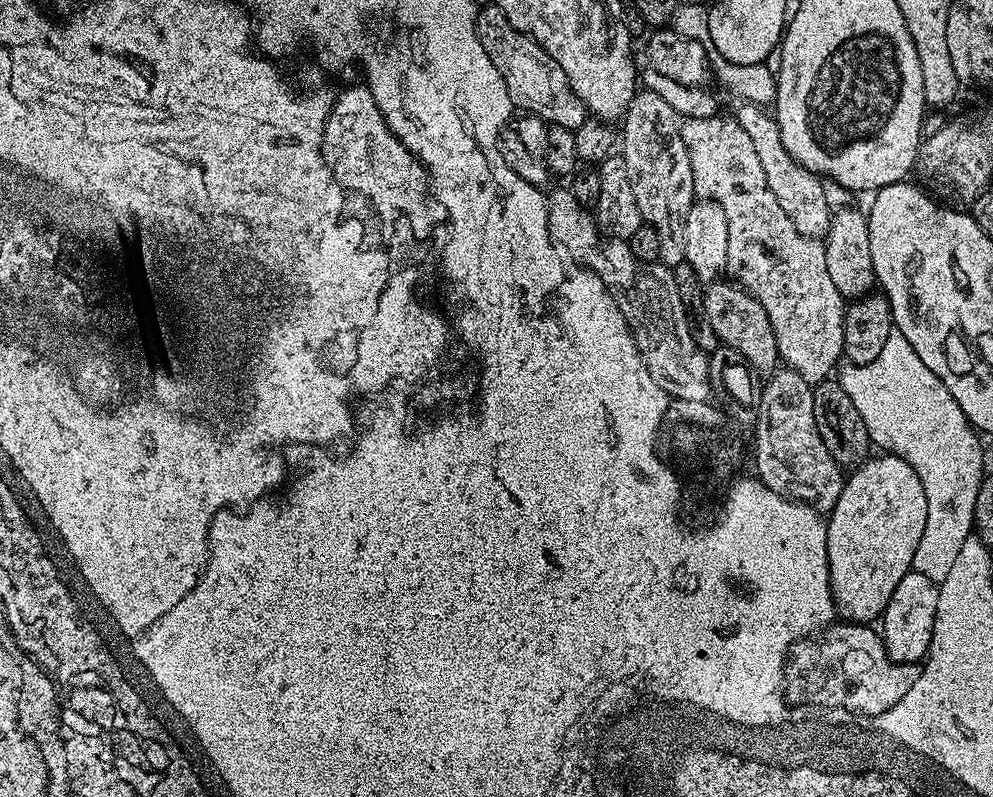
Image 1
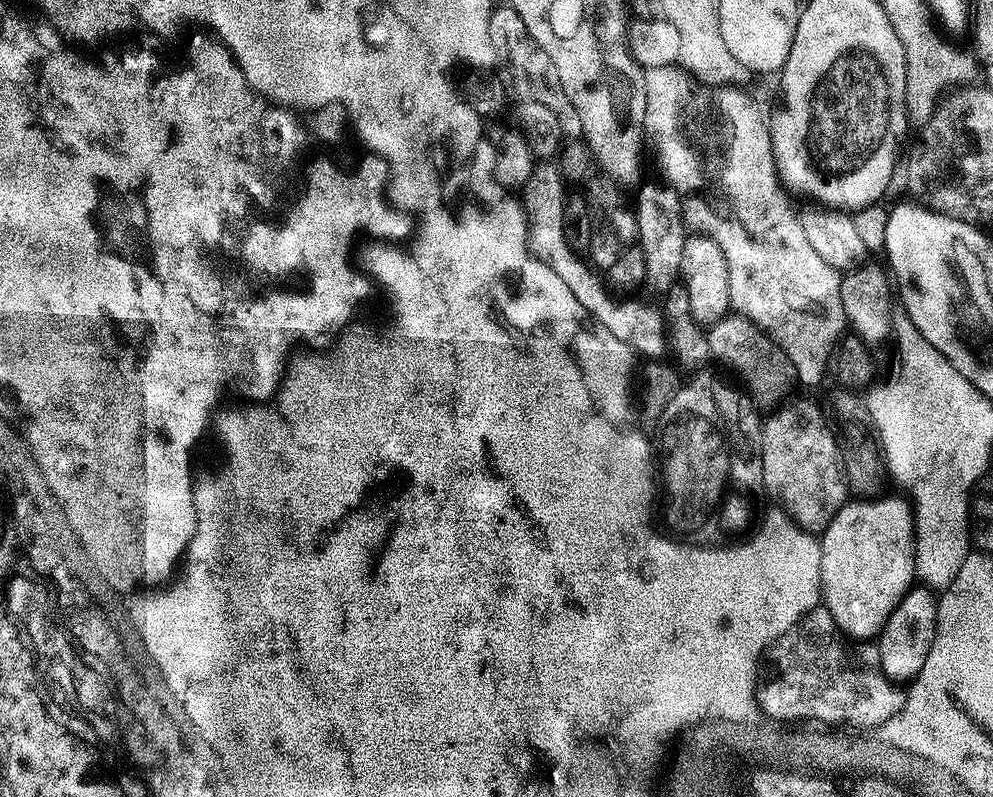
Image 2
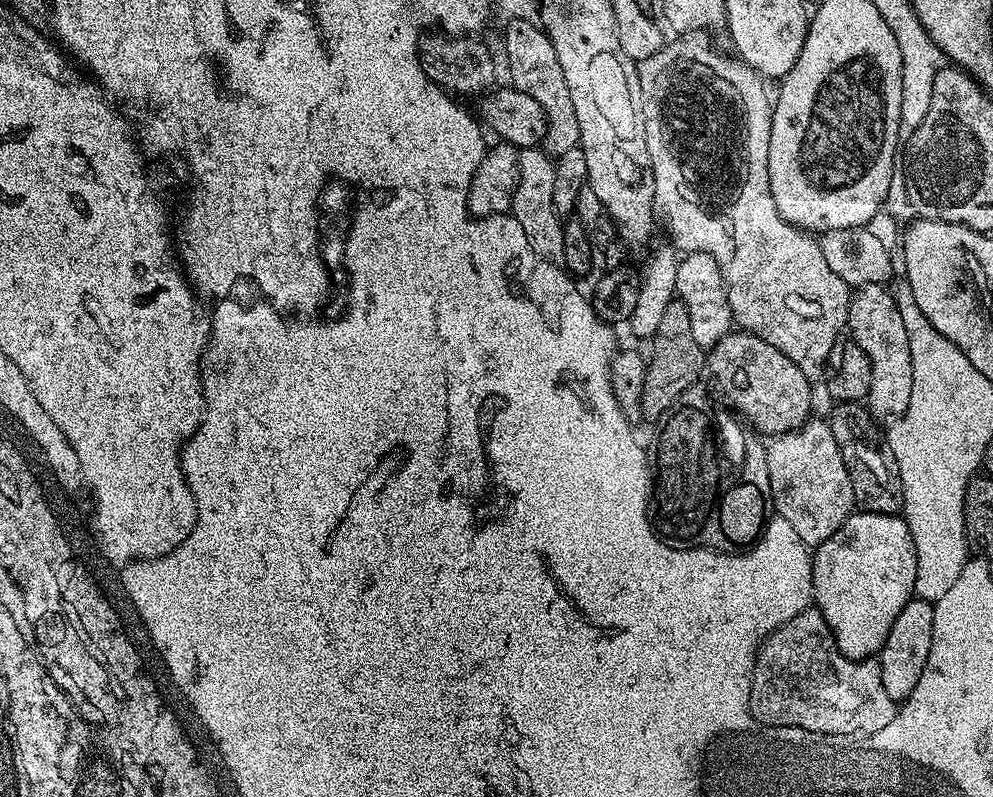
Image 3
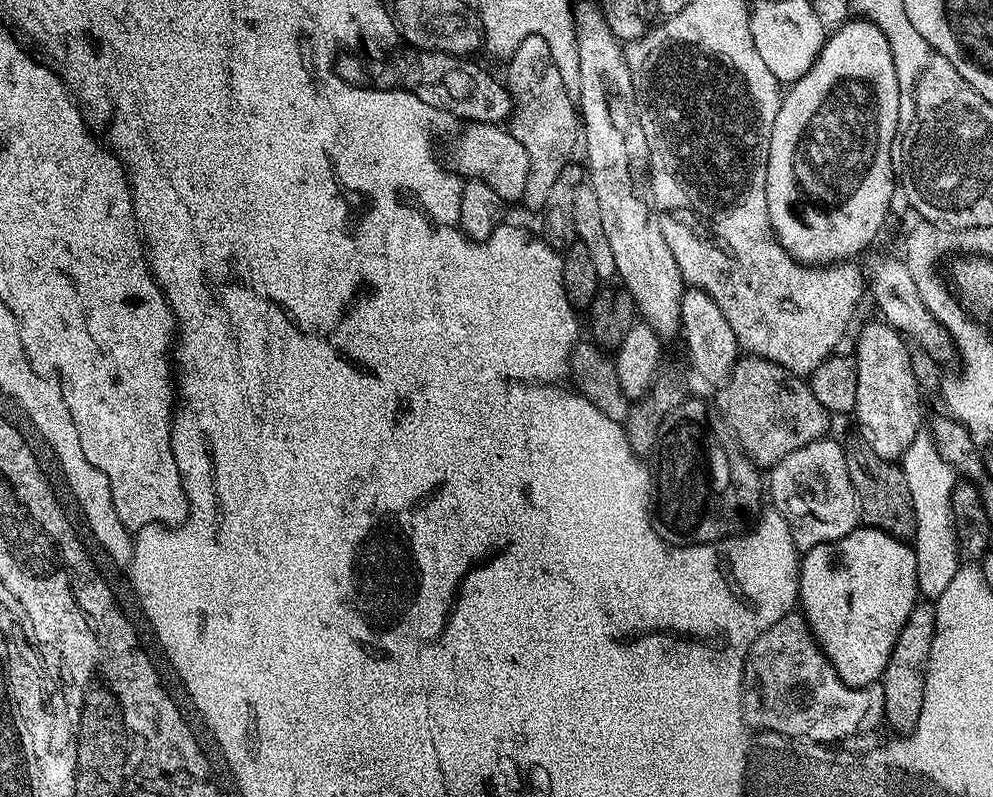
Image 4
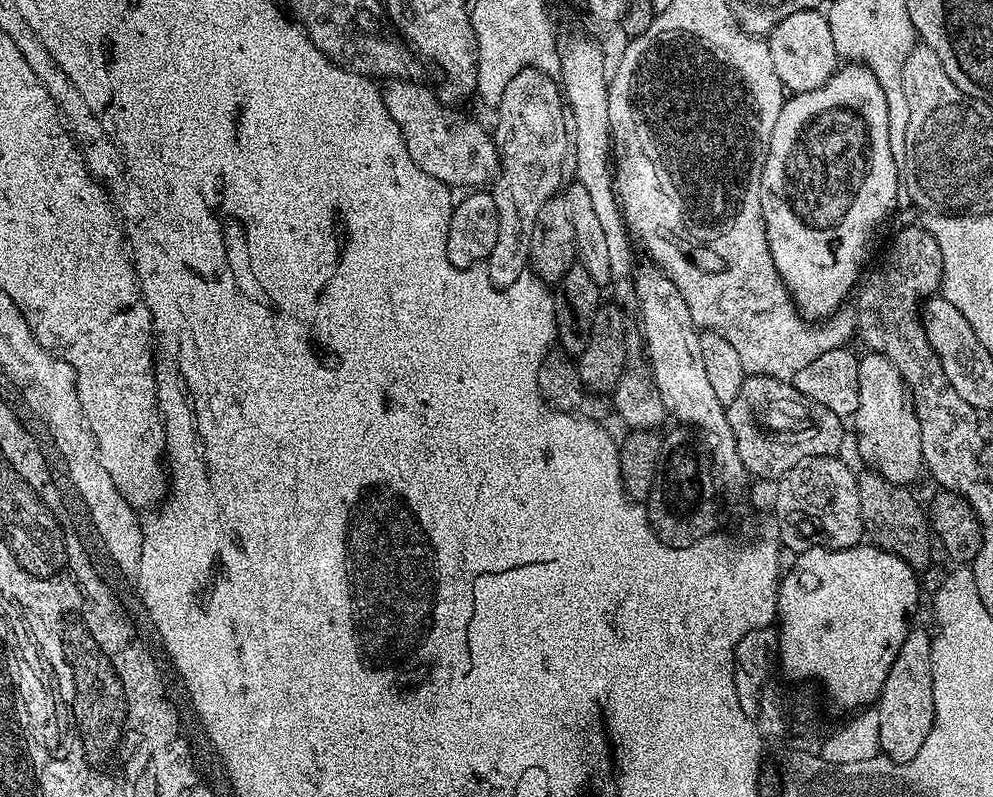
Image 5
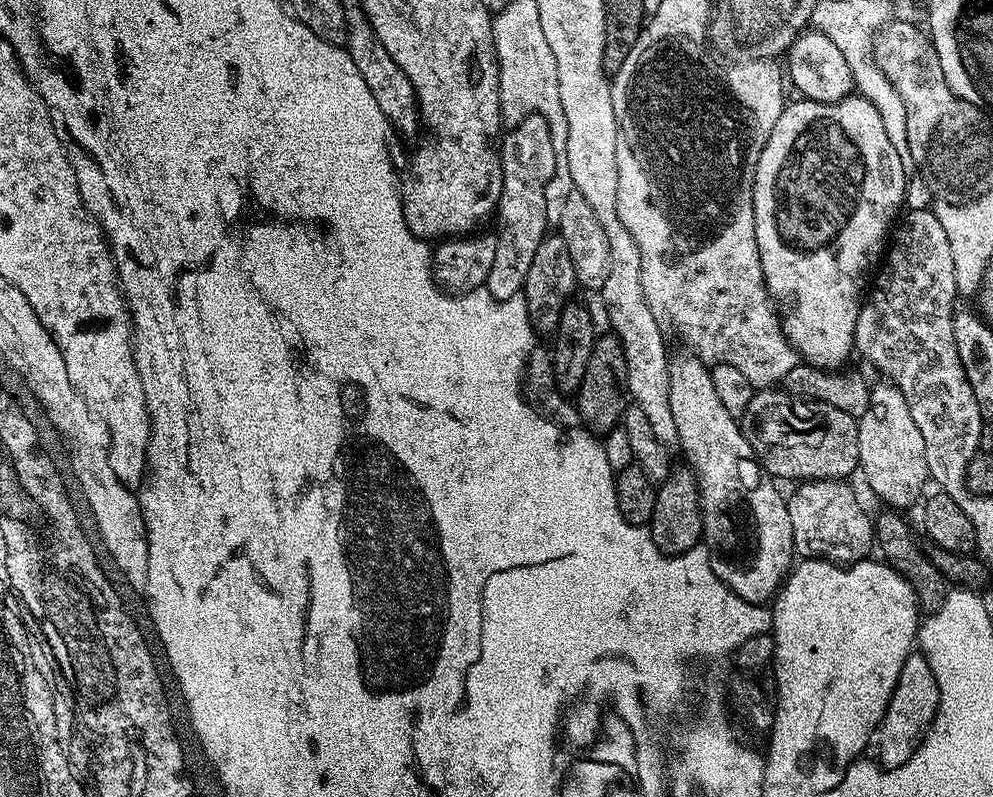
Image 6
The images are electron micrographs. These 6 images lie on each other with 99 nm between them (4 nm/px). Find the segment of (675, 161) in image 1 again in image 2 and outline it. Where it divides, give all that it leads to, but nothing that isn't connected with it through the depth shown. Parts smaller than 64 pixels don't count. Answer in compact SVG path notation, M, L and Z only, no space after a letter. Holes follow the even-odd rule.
M663 183L639 185L640 197L634 203L636 213L636 231L638 247L646 258L646 274L644 280L654 291L667 294L672 284L681 279L682 246L686 239L684 212L680 208L680 199L674 189Z

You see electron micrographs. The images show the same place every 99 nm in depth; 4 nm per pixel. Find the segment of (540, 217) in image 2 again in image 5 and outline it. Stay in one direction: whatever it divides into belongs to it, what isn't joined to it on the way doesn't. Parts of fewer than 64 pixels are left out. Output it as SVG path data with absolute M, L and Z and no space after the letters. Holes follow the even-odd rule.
M392 78L387 81L388 85L383 85L382 95L384 105L394 118L402 138L406 142L406 150L410 150L410 158L414 158L414 166L418 170L426 170L430 178L438 178L438 182L448 185L453 190L476 190L481 186L488 186L495 181L500 171L500 155L496 153L496 142L491 131L488 132L476 120L467 120L460 116L455 120L448 116L446 109L440 105L440 100L428 88L423 88L423 83Z

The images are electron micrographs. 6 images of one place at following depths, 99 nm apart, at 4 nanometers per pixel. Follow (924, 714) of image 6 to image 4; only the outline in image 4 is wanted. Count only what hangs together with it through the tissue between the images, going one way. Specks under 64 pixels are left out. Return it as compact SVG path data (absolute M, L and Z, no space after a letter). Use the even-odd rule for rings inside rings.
M918 602L910 610L910 618L906 618L906 626L898 634L898 642L894 642L894 650L890 654L890 662L882 677L884 694L884 720L893 728L893 733L907 734L918 722L918 714L922 714L922 694L924 693L924 672L928 668L930 646L936 633L936 606L932 602Z

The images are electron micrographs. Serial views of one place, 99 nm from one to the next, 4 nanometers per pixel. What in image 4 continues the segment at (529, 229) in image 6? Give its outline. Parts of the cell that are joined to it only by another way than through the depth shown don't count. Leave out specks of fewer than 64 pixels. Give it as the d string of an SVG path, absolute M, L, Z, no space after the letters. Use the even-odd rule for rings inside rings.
M526 38L507 64L506 87L513 102L510 131L522 142L526 154L530 154L530 178L526 178L523 203L540 210L546 202L546 190L550 190L554 178L558 178L558 170L573 159L572 147L575 144L577 147L582 121L577 101L573 93L566 90L566 82L562 82L562 74L558 74L558 66L554 66L550 46L546 46L544 38Z

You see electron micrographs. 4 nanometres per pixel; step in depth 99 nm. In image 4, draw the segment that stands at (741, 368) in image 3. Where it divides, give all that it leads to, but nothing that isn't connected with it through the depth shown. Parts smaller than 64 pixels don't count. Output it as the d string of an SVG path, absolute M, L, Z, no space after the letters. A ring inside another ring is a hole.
M741 355L737 359L736 365L732 367L731 374L717 392L720 393L716 396L714 408L720 413L721 421L734 437L738 448L760 470L771 469L772 465L782 458L786 458L786 454L790 454L815 440L823 440L829 435L829 413L824 411L818 398L814 398L811 383L761 356Z

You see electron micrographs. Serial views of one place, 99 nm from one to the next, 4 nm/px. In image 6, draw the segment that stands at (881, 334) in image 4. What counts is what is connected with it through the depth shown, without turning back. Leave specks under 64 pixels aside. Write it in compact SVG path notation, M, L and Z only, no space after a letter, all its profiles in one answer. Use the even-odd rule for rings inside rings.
M891 382L880 383L884 384L872 384L870 406L866 406L866 414L858 418L859 471L864 472L869 490L888 503L885 505L905 510L916 499L921 499L920 491L930 480L926 466L926 442L922 442L922 430L918 430L914 418L910 418L910 406L906 406L900 387Z

